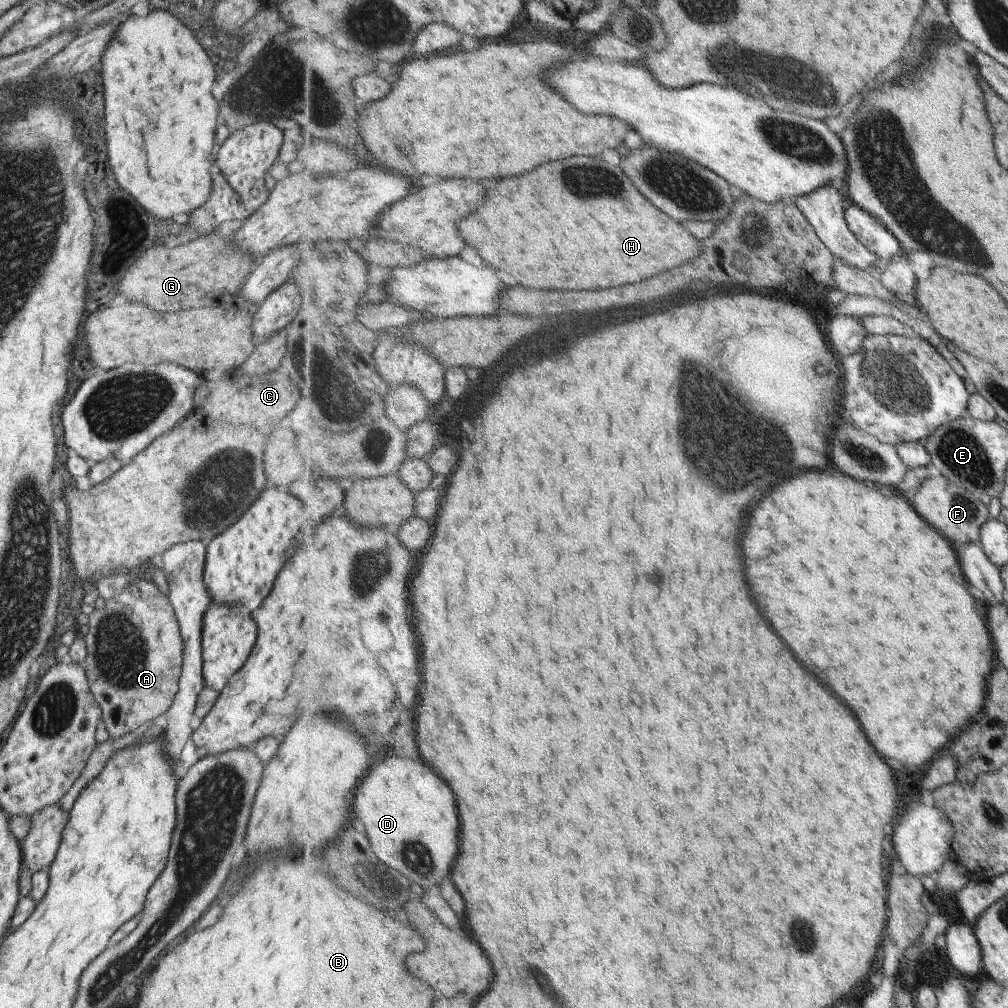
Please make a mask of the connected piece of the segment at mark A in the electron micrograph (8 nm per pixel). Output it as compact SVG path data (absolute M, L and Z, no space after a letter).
M137 580L135 584L129 583L128 587L121 592L115 593L108 600L105 601L105 605L101 609L95 609L93 612L88 614L88 622L80 630L83 632L84 643L86 646L86 657L84 660L84 673L86 674L89 690L91 691L94 701L99 705L101 711L101 722L106 730L109 732L111 738L117 738L129 730L137 730L140 732L141 729L147 727L153 721L160 721L163 717L164 712L171 706L172 700L174 699L175 693L178 689L178 678L182 667L183 658L183 647L178 622L173 612L172 606L168 601L167 596L163 596L161 592L149 584L149 582L143 582L143 580Z

